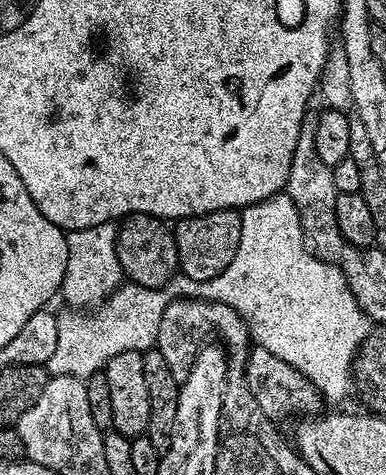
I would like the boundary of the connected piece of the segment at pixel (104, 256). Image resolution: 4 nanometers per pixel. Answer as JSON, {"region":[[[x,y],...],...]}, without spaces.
{"region":[[[281,192],[275,194],[272,198],[263,198],[260,202],[255,202],[253,206],[243,207],[242,213],[240,215],[242,220],[242,240],[238,244],[238,252],[234,252],[234,260],[227,265],[218,276],[212,280],[200,281],[193,280],[190,276],[186,276],[182,273],[177,273],[175,277],[171,278],[164,286],[160,287],[148,287],[138,285],[136,283],[125,283],[124,287],[119,288],[120,282],[125,281],[124,273],[122,272],[122,264],[118,262],[118,248],[116,247],[116,232],[118,229],[116,222],[103,222],[102,224],[94,224],[90,228],[78,228],[77,230],[67,231],[68,236],[68,255],[66,256],[66,272],[64,273],[64,282],[60,286],[59,293],[64,294],[64,298],[72,306],[100,306],[104,301],[106,303],[98,312],[98,316],[94,314],[80,314],[78,312],[60,312],[57,315],[58,318],[58,347],[55,348],[53,356],[48,361],[46,367],[49,375],[51,377],[56,377],[58,375],[68,375],[71,378],[78,378],[81,380],[87,380],[88,377],[99,373],[110,359],[118,355],[120,352],[124,351],[138,351],[140,353],[145,352],[145,350],[153,349],[156,346],[156,340],[158,336],[158,329],[161,328],[162,316],[165,315],[166,308],[172,301],[183,300],[186,298],[196,298],[202,302],[207,302],[210,300],[212,304],[219,304],[221,307],[235,310],[241,318],[244,319],[246,323],[247,333],[250,335],[252,333],[252,342],[257,346],[269,349],[270,352],[278,356],[279,359],[284,360],[287,364],[292,365],[317,387],[320,393],[325,399],[330,403],[340,402],[344,397],[347,396],[348,390],[353,389],[352,384],[352,362],[356,358],[356,353],[358,348],[366,340],[370,329],[370,320],[362,312],[362,308],[354,300],[354,296],[350,292],[350,288],[346,284],[346,280],[342,276],[342,272],[336,266],[329,266],[327,262],[321,262],[315,254],[312,253],[311,249],[306,245],[304,240],[304,233],[302,232],[302,224],[300,223],[300,217],[298,216],[298,208],[294,208],[294,200],[290,200],[290,196],[287,192]]]}

